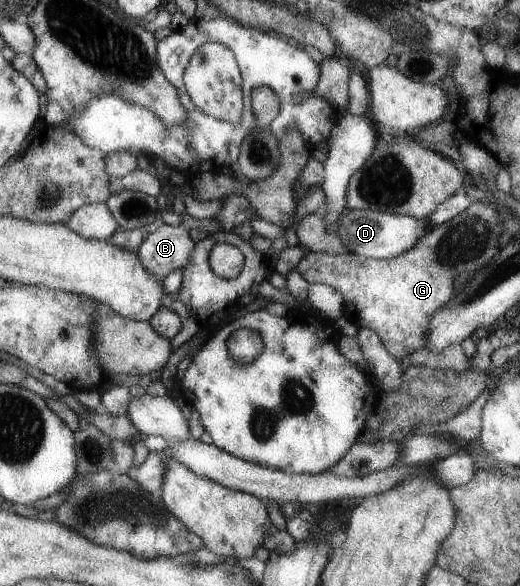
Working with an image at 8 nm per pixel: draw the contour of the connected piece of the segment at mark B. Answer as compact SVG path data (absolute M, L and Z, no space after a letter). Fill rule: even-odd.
M163 223L150 231L136 254L143 267L161 282L174 269L186 267L195 246L185 226Z

